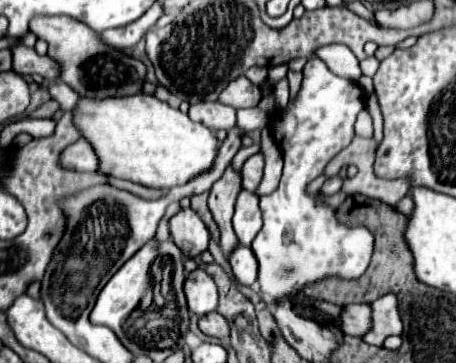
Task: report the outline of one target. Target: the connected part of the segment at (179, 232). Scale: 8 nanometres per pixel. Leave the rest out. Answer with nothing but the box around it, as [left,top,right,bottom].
[169,207,209,257]

